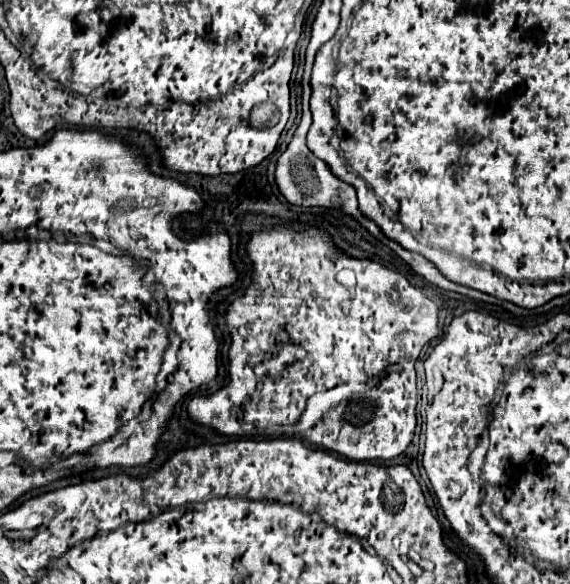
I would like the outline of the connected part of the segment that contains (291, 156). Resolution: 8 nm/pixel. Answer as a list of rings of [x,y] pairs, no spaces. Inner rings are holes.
[[[291,139],[291,143],[287,145],[285,153],[279,157],[277,161],[277,171],[275,171],[275,181],[277,181],[277,187],[279,191],[283,193],[283,197],[293,203],[293,205],[303,205],[303,207],[309,207],[309,205],[319,205],[319,207],[337,207],[337,209],[345,209],[345,213],[353,215],[363,227],[367,227],[375,237],[381,233],[377,229],[377,225],[365,217],[359,207],[357,207],[357,195],[355,195],[355,187],[337,179],[329,165],[321,159],[317,159],[313,155],[313,151],[305,145],[305,141],[297,141],[297,139]]]

